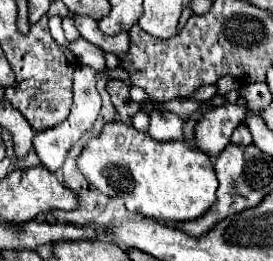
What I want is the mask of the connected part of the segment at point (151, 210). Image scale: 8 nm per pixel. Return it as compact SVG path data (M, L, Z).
M118 119L106 123L102 133L86 143L76 163L90 187L108 197L124 199L130 213L158 221L178 223L200 217L214 203L218 189L218 179L206 153L200 153L186 141L158 143L148 133Z

